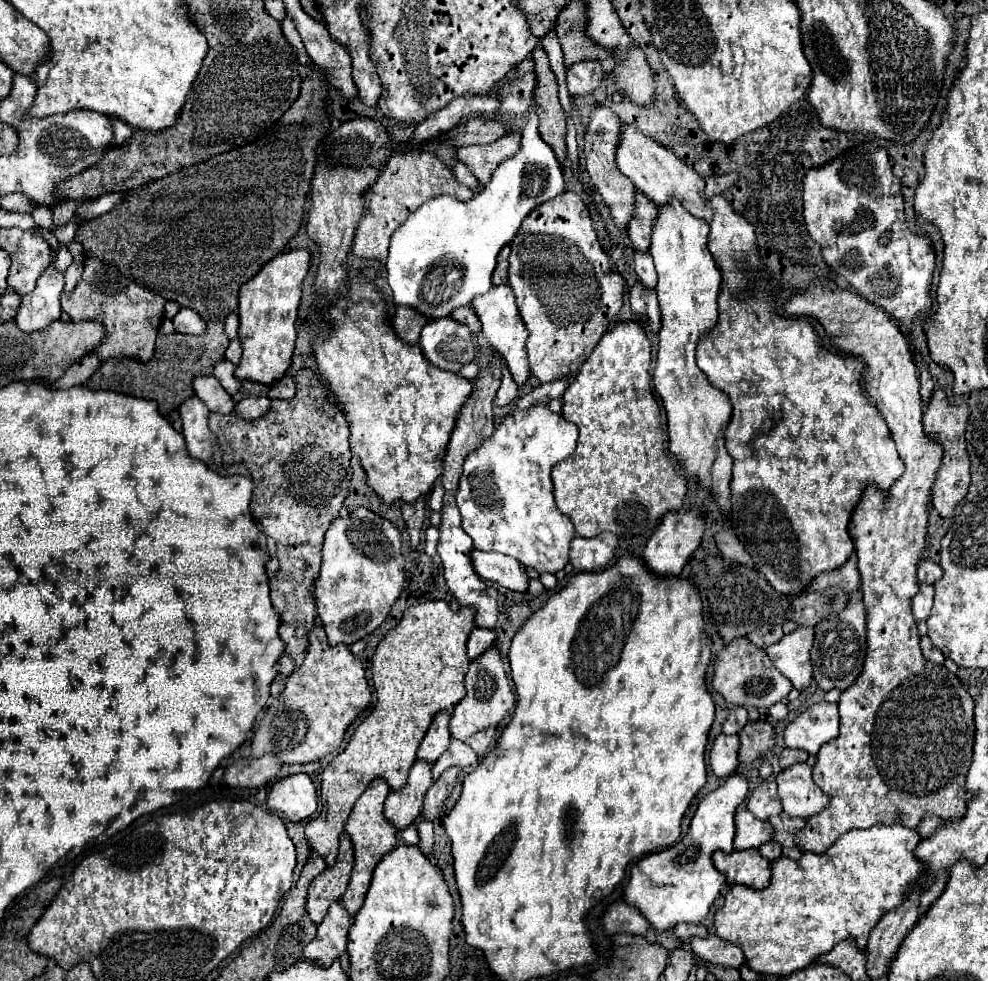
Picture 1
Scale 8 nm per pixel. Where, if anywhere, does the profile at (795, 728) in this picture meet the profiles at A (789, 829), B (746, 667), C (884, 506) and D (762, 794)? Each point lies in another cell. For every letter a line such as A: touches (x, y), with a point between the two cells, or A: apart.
A: apart
B: apart
C: touches (839, 730)
D: apart

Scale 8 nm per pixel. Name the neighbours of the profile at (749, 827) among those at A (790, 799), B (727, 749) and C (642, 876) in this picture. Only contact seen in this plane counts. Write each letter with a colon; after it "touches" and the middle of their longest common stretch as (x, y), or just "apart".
A: apart
B: apart
C: touches (735, 829)

